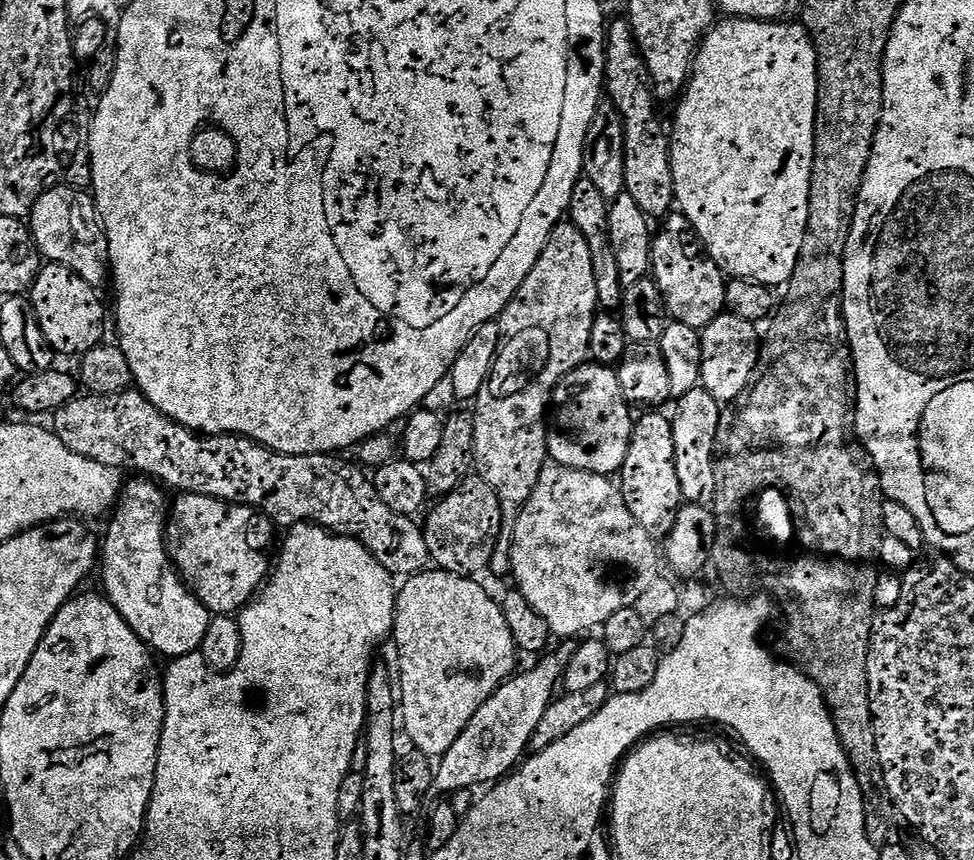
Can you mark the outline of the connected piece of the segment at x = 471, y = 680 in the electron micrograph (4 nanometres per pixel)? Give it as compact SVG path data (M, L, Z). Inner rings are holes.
M425 570L415 576L409 576L403 581L396 597L396 623L394 625L394 641L396 640L396 652L400 655L400 676L398 672L398 704L402 709L402 732L412 739L413 749L419 750L429 758L443 758L450 748L454 746L457 736L461 736L466 730L471 719L491 697L505 684L517 671L516 656L518 649L512 637L510 626L504 616L503 607L492 601L492 596L480 585L481 581L466 576L455 576L452 572L443 570Z

